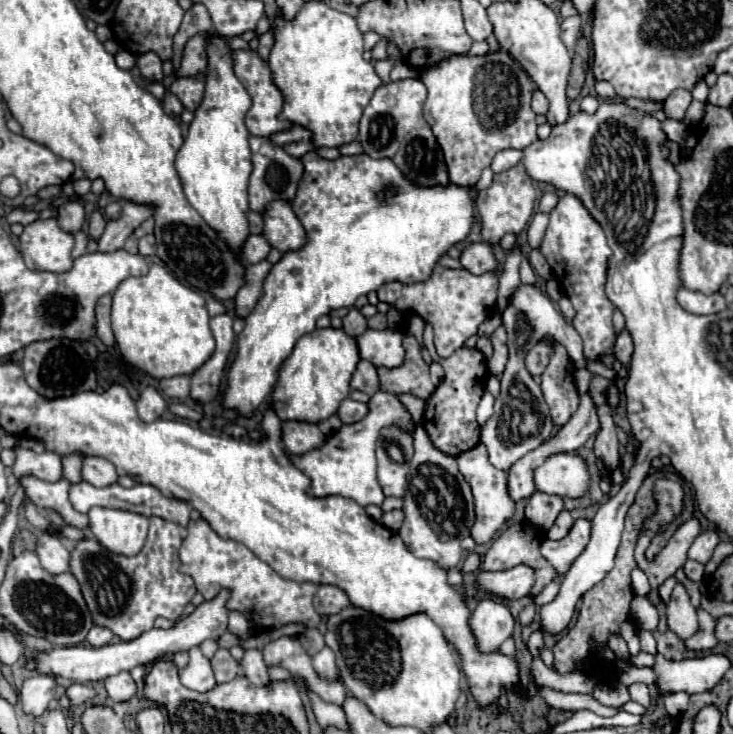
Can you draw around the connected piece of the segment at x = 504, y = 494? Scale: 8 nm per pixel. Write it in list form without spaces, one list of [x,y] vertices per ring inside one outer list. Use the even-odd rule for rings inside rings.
[[[480,442],[474,448],[470,448],[470,452],[462,452],[462,456],[458,456],[458,468],[462,472],[462,476],[470,482],[472,486],[472,494],[474,494],[474,506],[476,506],[476,522],[472,526],[472,538],[476,540],[476,544],[484,544],[490,542],[492,536],[498,532],[498,528],[502,528],[502,524],[514,514],[514,506],[516,502],[510,498],[508,494],[508,472],[506,470],[498,470],[490,464],[488,460],[488,452],[486,446]]]

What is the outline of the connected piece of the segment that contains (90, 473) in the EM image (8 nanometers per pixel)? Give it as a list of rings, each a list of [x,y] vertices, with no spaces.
[[[88,456],[84,460],[84,466],[82,466],[82,478],[88,484],[94,484],[94,486],[102,488],[102,486],[114,484],[118,480],[118,474],[116,474],[114,464],[110,464],[106,458]]]

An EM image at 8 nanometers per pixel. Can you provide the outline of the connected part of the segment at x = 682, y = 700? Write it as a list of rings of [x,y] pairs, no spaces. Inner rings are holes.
[[[668,692],[668,696],[664,698],[668,714],[680,716],[688,708],[688,700],[690,700],[690,696],[686,692]]]

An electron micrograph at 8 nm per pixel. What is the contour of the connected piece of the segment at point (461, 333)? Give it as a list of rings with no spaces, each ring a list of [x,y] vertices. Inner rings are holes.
[[[436,266],[434,274],[426,282],[402,284],[392,282],[384,284],[378,290],[380,302],[390,304],[396,310],[406,314],[418,314],[420,318],[434,318],[434,340],[438,356],[452,356],[458,346],[462,346],[472,334],[476,334],[478,326],[494,312],[498,294],[498,278],[494,274],[474,276],[468,270],[450,270],[444,266]]]

